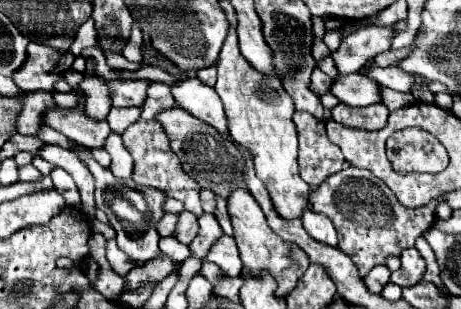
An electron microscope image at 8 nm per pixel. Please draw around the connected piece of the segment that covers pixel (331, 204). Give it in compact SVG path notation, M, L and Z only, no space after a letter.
M351 166L329 176L325 184L311 190L307 210L325 214L335 224L339 232L337 248L355 262L361 278L365 278L367 272L377 264L385 264L387 256L399 256L405 248L411 248L415 240L431 228L435 220L435 202L413 210L405 208L397 202L395 194L381 180L377 180L369 172L361 172L359 168Z

